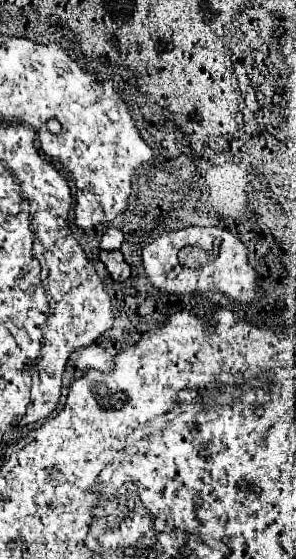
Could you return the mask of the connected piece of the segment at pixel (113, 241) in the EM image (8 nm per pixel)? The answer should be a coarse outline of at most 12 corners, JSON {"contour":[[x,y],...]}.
{"contour":[[107,228],[101,236],[103,250],[119,250],[123,234],[119,228]]}

